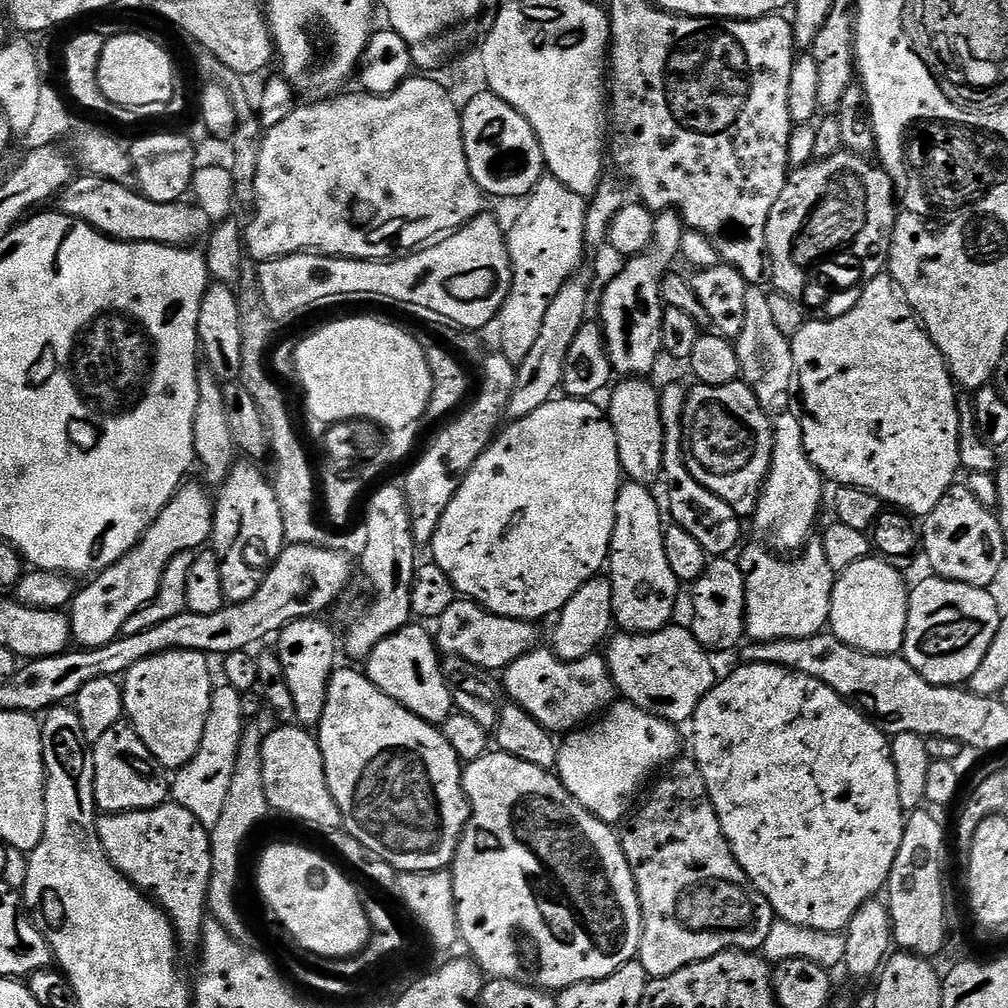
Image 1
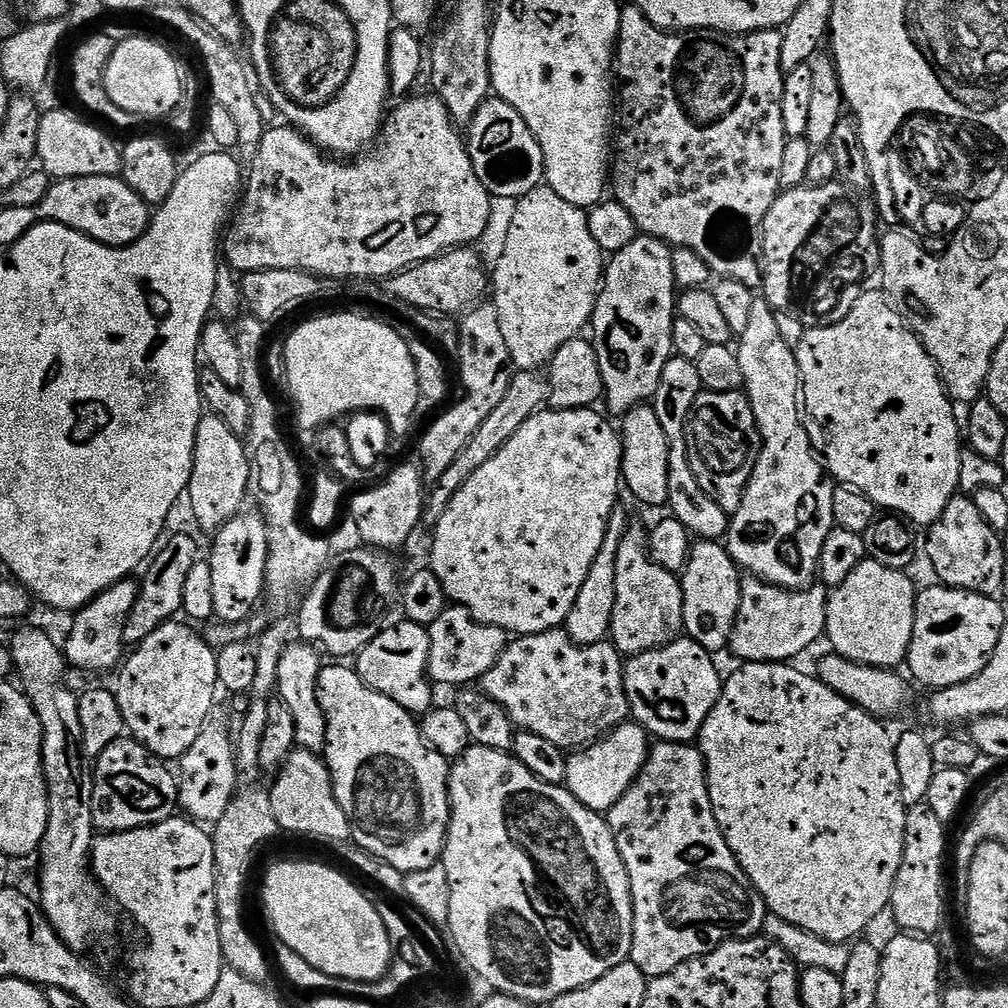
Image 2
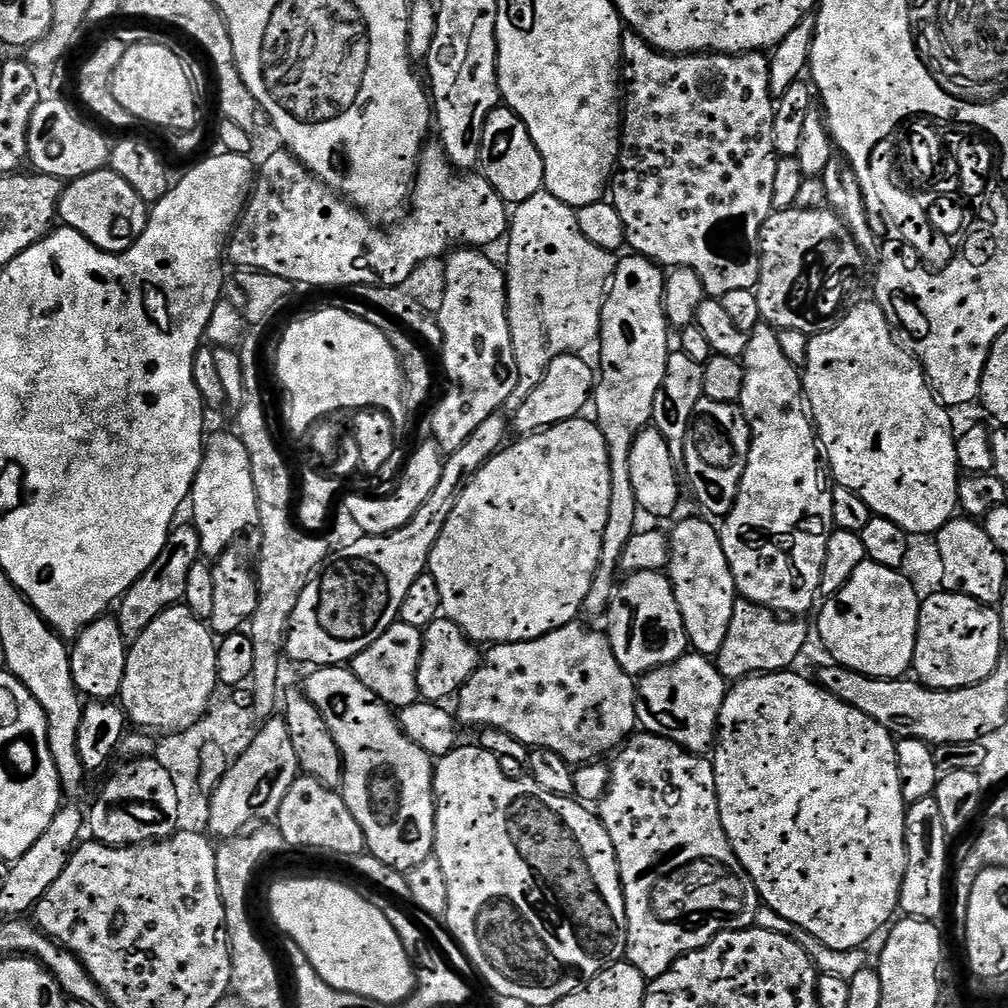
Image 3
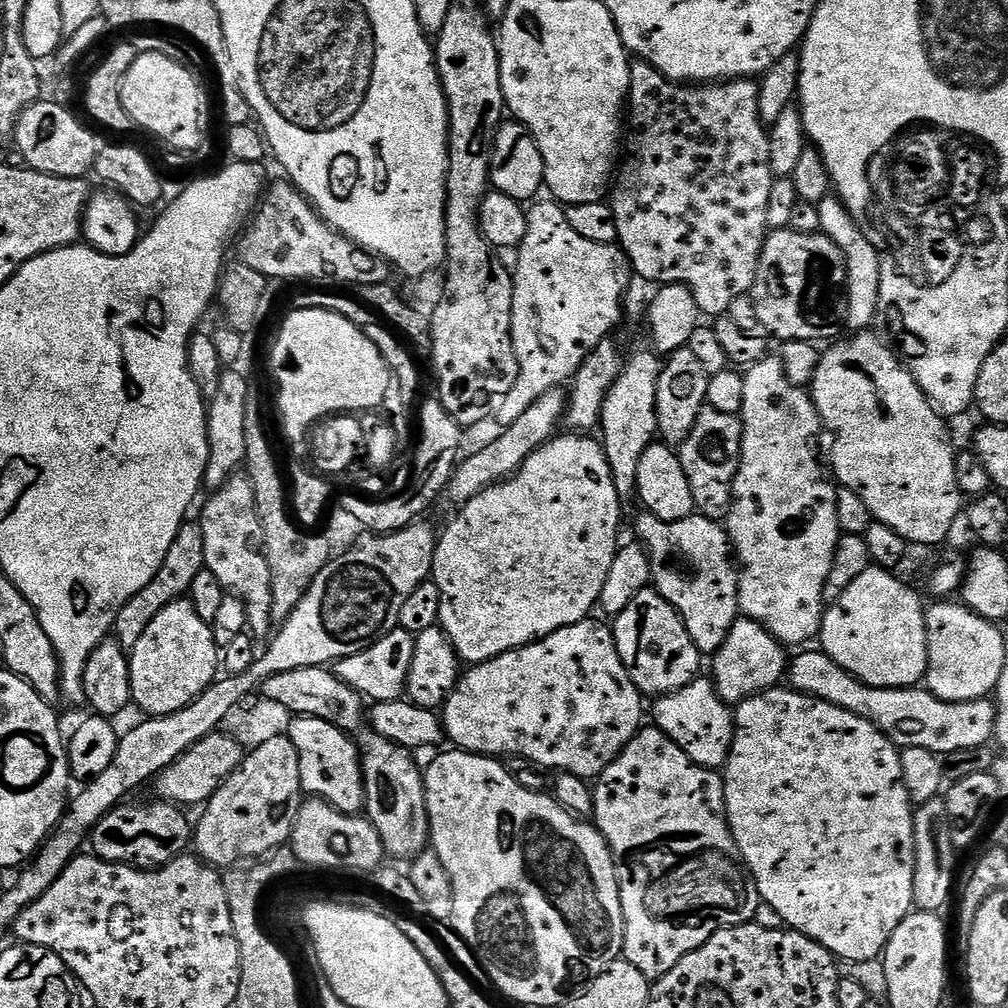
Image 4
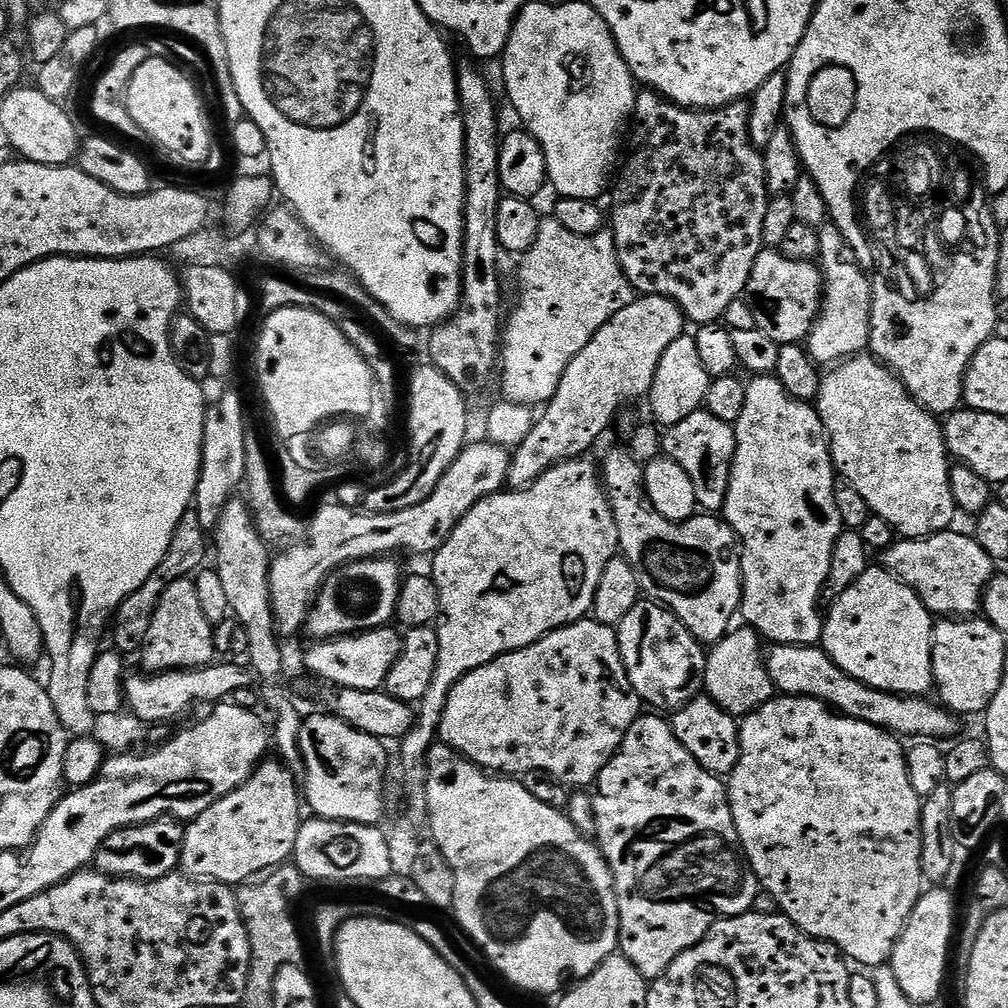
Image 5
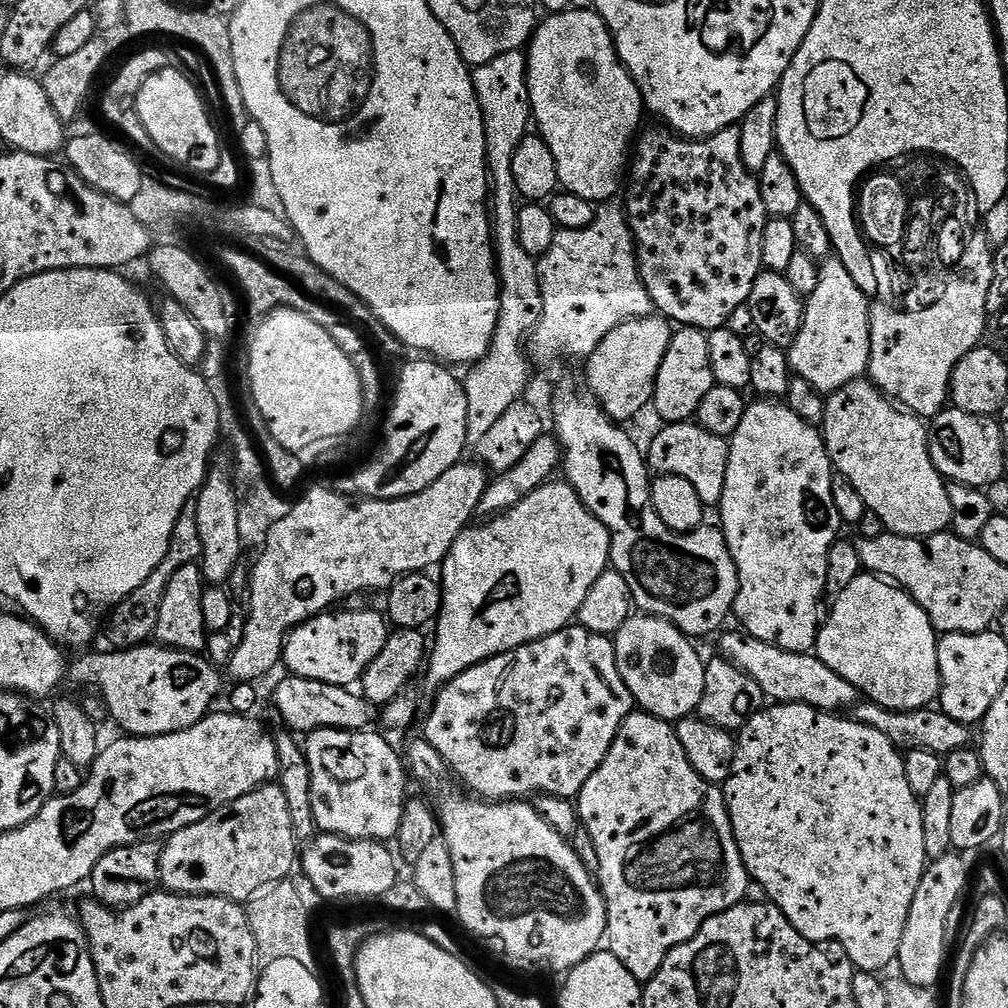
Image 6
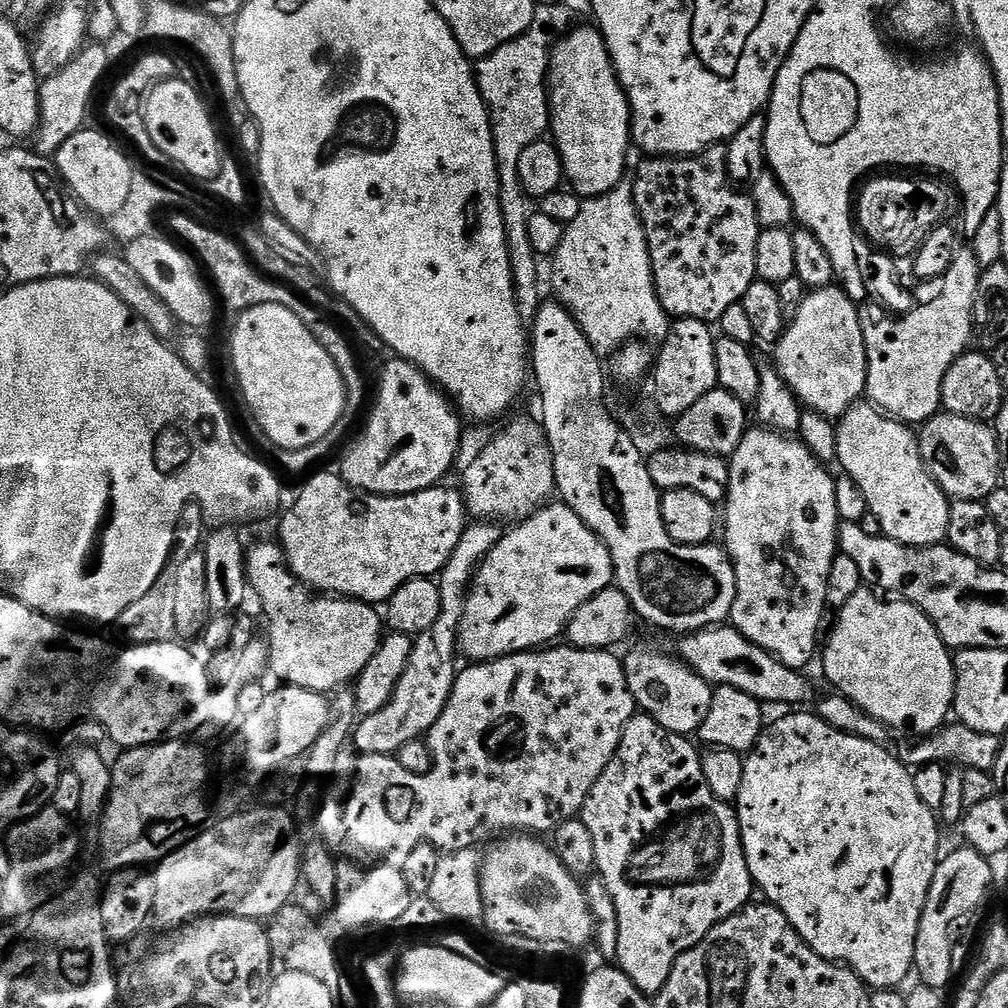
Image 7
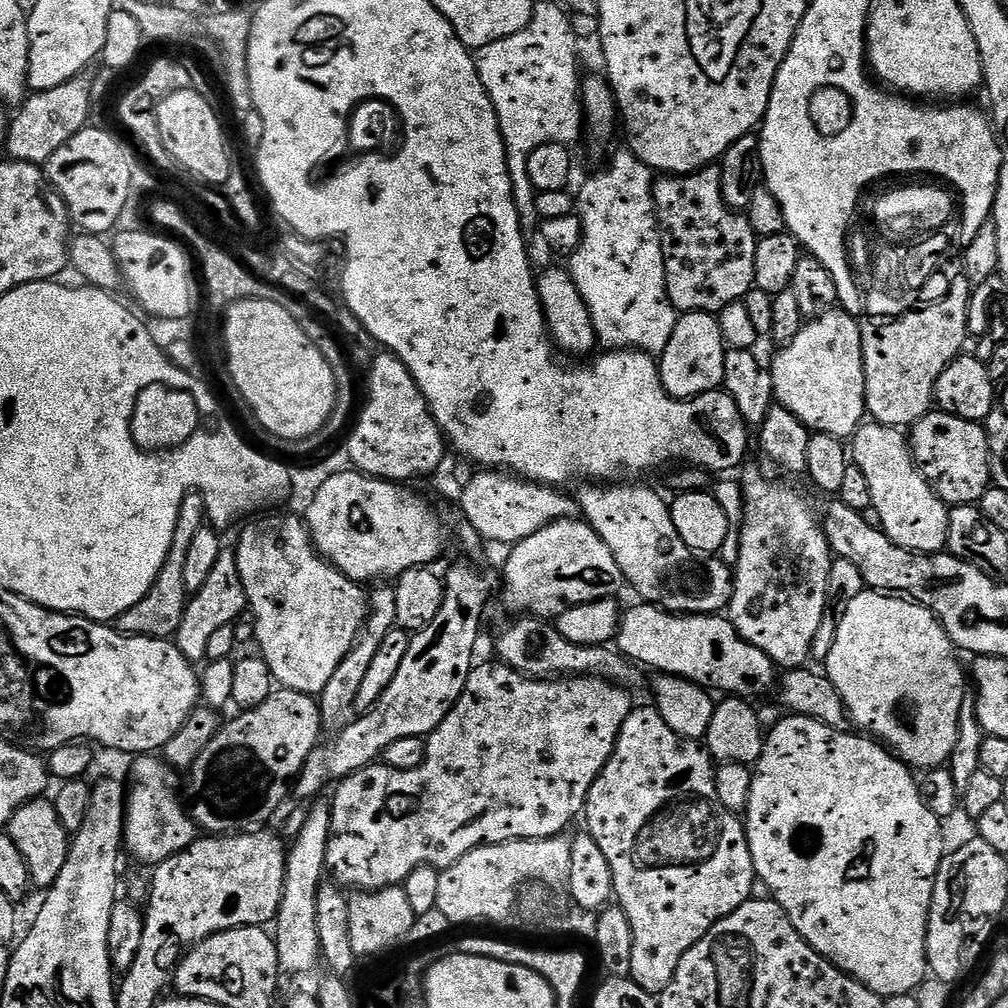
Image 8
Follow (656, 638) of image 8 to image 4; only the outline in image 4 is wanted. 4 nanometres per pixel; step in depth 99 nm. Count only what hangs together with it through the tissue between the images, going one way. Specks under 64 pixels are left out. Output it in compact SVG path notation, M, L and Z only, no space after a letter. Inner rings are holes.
M800 650L797 656L793 655L791 657L790 663L786 668L786 680L790 685L792 691L801 692L802 694L806 694L807 696L813 696L814 698L818 698L819 700L825 700L826 702L830 702L834 706L838 706L842 710L846 710L850 714L858 714L858 718L862 718L863 720L869 720L872 725L876 728L880 729L881 732L884 733L885 736L888 737L889 740L892 741L893 744L899 746L901 749L905 748L921 748L922 750L930 750L931 752L937 754L945 754L947 752L966 752L970 747L982 747L987 745L989 741L993 739L994 733L996 731L996 705L993 703L991 699L985 698L982 700L971 700L970 702L946 702L942 698L938 698L934 693L925 690L920 686L913 686L910 688L875 688L874 686L870 686L866 682L862 682L858 679L854 674L850 674L847 670L845 670L842 666L838 666L838 662L834 662L831 660L825 652L822 650L815 650L816 652L804 652L808 650Z

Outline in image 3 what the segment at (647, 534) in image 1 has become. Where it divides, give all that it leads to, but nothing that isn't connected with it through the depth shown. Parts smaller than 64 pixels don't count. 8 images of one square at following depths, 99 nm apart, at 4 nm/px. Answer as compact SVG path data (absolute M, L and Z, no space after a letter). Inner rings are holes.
M634 572L619 585L618 594L606 613L606 635L618 658L618 666L626 674L639 678L667 664L673 664L689 651L686 626L682 622L682 610L672 589L672 581L664 572Z

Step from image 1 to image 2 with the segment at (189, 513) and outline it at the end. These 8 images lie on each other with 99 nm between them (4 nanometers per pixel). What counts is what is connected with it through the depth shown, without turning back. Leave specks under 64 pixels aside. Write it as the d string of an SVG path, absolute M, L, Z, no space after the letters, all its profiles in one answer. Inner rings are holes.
M135 579L119 580L117 584L98 594L86 607L79 609L71 617L72 629L68 632L68 641L63 641L62 644L65 661L71 667L73 664L80 672L108 672L125 659L126 618L130 618L130 610L134 610L137 587Z

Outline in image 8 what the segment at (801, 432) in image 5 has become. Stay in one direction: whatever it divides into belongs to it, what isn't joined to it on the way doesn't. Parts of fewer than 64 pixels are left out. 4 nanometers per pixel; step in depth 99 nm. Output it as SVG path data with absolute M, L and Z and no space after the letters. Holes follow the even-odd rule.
M756 468L743 469L744 480L742 487L744 490L744 510L740 524L740 549L736 552L736 564L734 563L734 579L732 581L732 602L728 605L726 612L730 617L732 625L738 630L738 634L758 650L762 650L771 658L773 664L784 670L791 670L807 665L812 655L812 643L814 634L818 634L818 626L822 626L822 618L826 609L829 607L828 602L828 579L830 578L830 566L834 559L834 553L828 544L828 539L824 533L824 525L818 512L812 509L812 504L796 488L791 488L791 483L777 482L775 479L767 480L762 473Z

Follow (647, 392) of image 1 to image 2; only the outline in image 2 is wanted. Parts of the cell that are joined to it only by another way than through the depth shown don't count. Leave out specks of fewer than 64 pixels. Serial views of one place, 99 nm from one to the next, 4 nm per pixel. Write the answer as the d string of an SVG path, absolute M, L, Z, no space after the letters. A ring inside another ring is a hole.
M640 404L622 417L618 431L624 442L620 467L623 487L638 503L663 509L670 494L670 446L666 442L666 430L662 430L662 422L658 422L658 414L648 404Z

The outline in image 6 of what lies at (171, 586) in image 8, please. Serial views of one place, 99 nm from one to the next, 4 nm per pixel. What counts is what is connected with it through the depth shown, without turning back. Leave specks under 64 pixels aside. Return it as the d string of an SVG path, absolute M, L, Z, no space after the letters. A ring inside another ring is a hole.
M189 502L180 512L178 522L170 534L168 552L162 558L162 562L150 574L150 578L146 578L146 582L138 586L138 590L131 592L124 601L111 609L106 620L106 636L108 632L108 640L112 643L109 645L116 650L145 647L155 637L159 614L162 610L162 598L166 595L166 586L170 586L170 578L174 578L174 574L178 574L182 566L197 563L201 557L202 538L198 534L196 505Z

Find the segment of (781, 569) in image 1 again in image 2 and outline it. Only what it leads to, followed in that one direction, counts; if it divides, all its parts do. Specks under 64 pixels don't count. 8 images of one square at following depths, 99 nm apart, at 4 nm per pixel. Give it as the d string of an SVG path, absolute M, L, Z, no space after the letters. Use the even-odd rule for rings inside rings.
M748 574L741 579L740 582L740 612L736 615L736 621L734 622L734 630L732 631L732 637L728 639L728 648L730 652L733 652L737 656L737 661L745 664L778 664L781 662L795 661L795 656L800 656L816 639L825 635L828 627L828 598L830 592L825 588L823 584L816 582L813 583L810 588L801 588L799 590L793 590L791 588L779 588L777 584L767 584L765 580L757 580L755 576Z

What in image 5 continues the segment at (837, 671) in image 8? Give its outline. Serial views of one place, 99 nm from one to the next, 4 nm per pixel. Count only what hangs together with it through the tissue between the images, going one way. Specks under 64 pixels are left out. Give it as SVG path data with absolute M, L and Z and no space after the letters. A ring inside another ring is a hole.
M869 566L866 574L854 582L831 601L832 609L826 612L822 647L828 657L843 672L854 679L877 688L883 692L894 692L903 697L923 697L934 688L932 678L932 630L934 627L933 613L918 598L918 594L910 586L897 580L882 566Z

